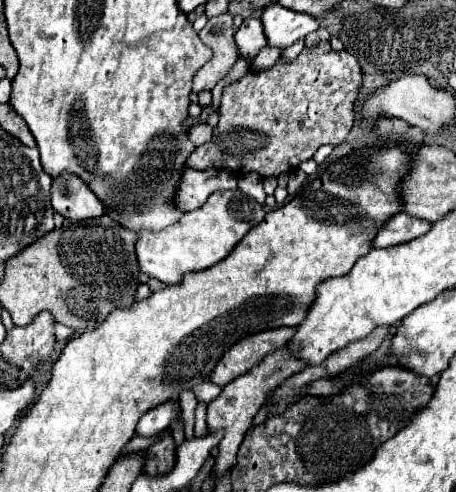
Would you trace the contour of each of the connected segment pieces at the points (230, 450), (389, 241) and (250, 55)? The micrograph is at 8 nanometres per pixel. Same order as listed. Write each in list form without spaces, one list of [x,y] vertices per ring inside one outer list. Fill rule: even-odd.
[[[277,350],[273,354],[267,354],[267,358],[263,358],[253,370],[249,370],[247,374],[243,374],[241,378],[229,382],[221,396],[215,398],[209,406],[207,406],[207,426],[209,430],[215,428],[225,428],[225,436],[219,442],[219,456],[215,462],[215,472],[217,476],[225,474],[233,464],[235,464],[235,454],[247,434],[245,426],[249,426],[249,418],[253,418],[253,410],[257,410],[257,402],[261,402],[261,398],[265,398],[265,394],[269,394],[269,390],[273,390],[273,386],[277,386],[277,382],[283,382],[285,378],[289,378],[289,374],[295,374],[297,370],[303,370],[305,366],[301,366],[301,362],[293,362],[293,358],[283,358],[285,350]]]
[[[395,214],[391,216],[383,228],[373,238],[373,248],[389,248],[393,244],[409,242],[421,234],[425,234],[431,228],[429,222],[421,222],[415,218],[409,218],[407,214]]]
[[[247,18],[243,20],[241,28],[235,34],[235,44],[237,44],[237,52],[243,60],[251,62],[255,58],[255,54],[265,46],[265,36],[261,30],[261,20],[259,18]]]

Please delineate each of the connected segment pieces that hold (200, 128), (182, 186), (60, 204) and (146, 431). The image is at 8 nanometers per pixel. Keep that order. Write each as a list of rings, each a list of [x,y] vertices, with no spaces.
[[[197,124],[189,130],[189,140],[195,144],[195,146],[201,146],[205,144],[207,140],[211,138],[211,126],[209,124]]]
[[[185,168],[177,184],[177,194],[173,198],[173,204],[177,210],[189,212],[203,206],[209,194],[231,188],[237,188],[237,174],[231,170],[209,168],[205,172],[197,172],[193,168]]]
[[[63,172],[59,178],[53,178],[51,206],[69,220],[85,220],[105,214],[105,208],[93,190],[89,190],[89,186],[71,172]]]
[[[165,402],[165,404],[157,406],[157,408],[147,410],[143,414],[141,422],[137,424],[137,434],[139,436],[155,436],[155,434],[159,434],[161,430],[169,428],[169,422],[175,416],[175,412],[177,412],[177,408],[171,402]]]

